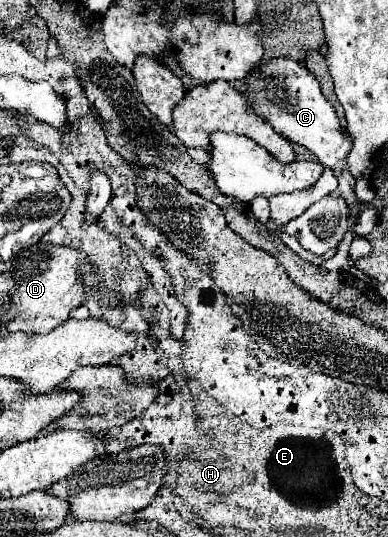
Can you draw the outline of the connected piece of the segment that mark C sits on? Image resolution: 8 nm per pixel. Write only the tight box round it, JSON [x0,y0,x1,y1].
[243,57,365,225]

